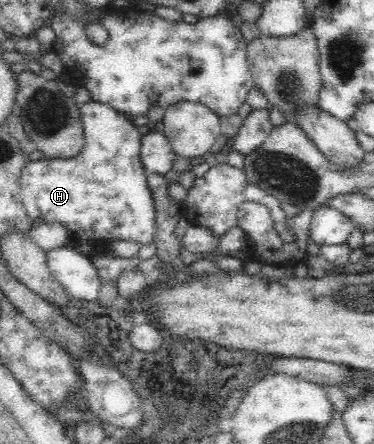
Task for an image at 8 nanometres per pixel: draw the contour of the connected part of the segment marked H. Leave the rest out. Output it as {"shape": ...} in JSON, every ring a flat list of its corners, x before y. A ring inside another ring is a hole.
{"shape":[[89,101,80,105,84,128,84,148,67,161,57,161,43,157,40,160,27,161,20,177,20,198,26,213,32,219,41,219,45,223,61,223,69,239,104,241,127,240,142,246,155,244,157,228,155,199,149,189,147,172,141,161,141,134,125,113,117,112,111,106]]}

